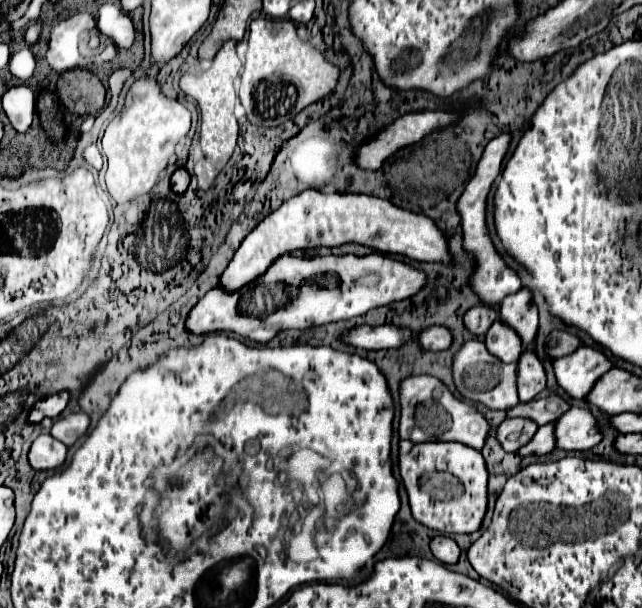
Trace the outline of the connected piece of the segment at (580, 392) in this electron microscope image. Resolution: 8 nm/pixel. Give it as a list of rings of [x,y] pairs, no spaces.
[[[579,347],[575,353],[553,359],[557,383],[573,397],[581,399],[593,389],[595,381],[613,367],[611,359],[595,347]]]

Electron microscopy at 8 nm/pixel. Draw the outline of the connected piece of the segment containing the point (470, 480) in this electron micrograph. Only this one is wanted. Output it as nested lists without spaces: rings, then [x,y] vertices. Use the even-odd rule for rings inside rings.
[[[401,441],[401,443],[399,443],[399,471],[401,471],[401,479],[403,479],[403,483],[405,483],[405,489],[407,489],[407,493],[409,493],[409,503],[411,503],[411,511],[413,511],[413,517],[415,517],[419,523],[423,523],[423,525],[425,525],[425,527],[429,527],[429,529],[435,529],[435,531],[439,531],[439,533],[449,533],[449,535],[453,535],[453,533],[471,535],[471,533],[475,533],[475,531],[481,527],[481,523],[483,523],[483,519],[485,519],[485,513],[487,513],[487,479],[489,479],[489,473],[487,473],[487,465],[485,465],[485,459],[483,459],[483,455],[481,455],[479,451],[475,451],[475,449],[467,447],[467,445],[461,445],[461,443],[437,443],[437,441],[435,441],[435,443],[411,443],[411,441]],[[423,475],[425,475],[425,477],[429,475],[429,489],[427,489],[427,487],[423,487]]]

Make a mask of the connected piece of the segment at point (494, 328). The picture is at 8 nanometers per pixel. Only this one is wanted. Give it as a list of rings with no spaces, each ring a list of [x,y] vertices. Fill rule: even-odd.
[[[499,319],[491,325],[485,337],[485,345],[489,353],[499,357],[503,363],[515,363],[517,357],[523,353],[521,337],[517,337],[515,329],[509,329],[509,325],[501,325]]]

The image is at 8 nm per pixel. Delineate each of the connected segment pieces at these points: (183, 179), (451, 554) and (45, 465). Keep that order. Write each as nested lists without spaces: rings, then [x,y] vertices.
[[[177,169],[173,173],[173,177],[171,177],[171,189],[175,193],[185,193],[187,187],[189,187],[189,173],[187,173],[187,169]]]
[[[439,535],[439,537],[435,537],[435,539],[431,541],[431,551],[433,551],[435,559],[439,559],[441,563],[447,563],[447,565],[457,563],[457,559],[459,559],[459,555],[461,555],[459,545],[457,545],[453,539],[445,537],[445,535]]]
[[[39,435],[29,449],[29,465],[33,469],[55,469],[67,457],[67,447],[51,435]]]

